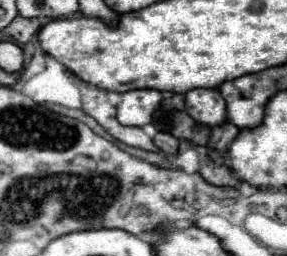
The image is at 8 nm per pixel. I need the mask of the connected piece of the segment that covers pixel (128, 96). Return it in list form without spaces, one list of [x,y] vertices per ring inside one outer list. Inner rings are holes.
[[[137,89],[137,91],[127,91],[117,107],[117,119],[123,125],[135,125],[143,127],[151,123],[155,109],[159,107],[163,95],[161,91],[155,89]]]

